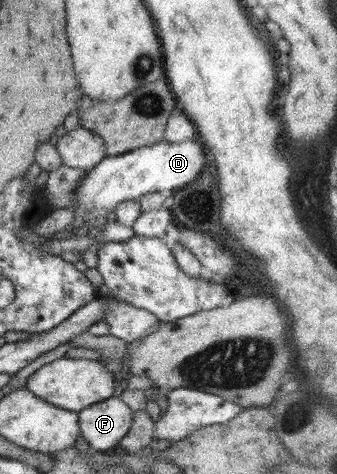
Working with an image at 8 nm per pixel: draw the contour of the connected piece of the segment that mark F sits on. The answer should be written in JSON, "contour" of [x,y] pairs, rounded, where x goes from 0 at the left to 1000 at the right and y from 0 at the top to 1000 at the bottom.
{"contour":[[[356,838],[315,842],[228,871],[237,911],[279,954],[341,949],[386,907],[392,871]]]}

